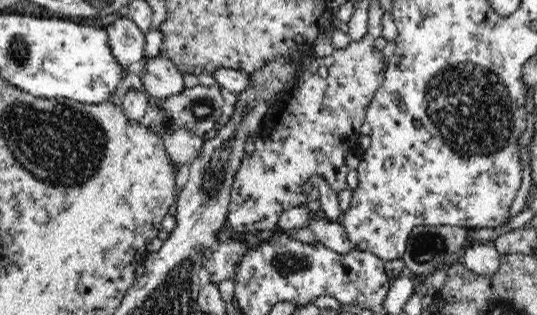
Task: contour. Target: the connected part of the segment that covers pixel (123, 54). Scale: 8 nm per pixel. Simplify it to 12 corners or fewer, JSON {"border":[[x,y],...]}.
{"border":[[130,18],[106,28],[123,76],[145,55],[145,37]]}

